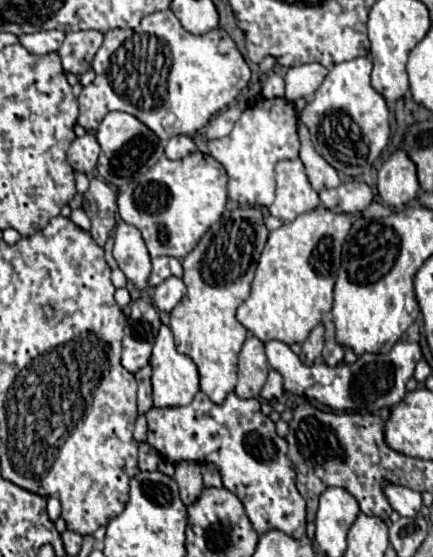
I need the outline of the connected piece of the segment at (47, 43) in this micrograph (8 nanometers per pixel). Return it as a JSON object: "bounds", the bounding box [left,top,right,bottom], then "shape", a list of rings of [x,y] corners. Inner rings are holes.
{"bounds":[19,30,65,54],"shape":[[[41,30],[35,34],[23,34],[19,36],[19,42],[33,54],[49,54],[59,50],[61,42],[65,38],[65,32],[61,30]]]}

